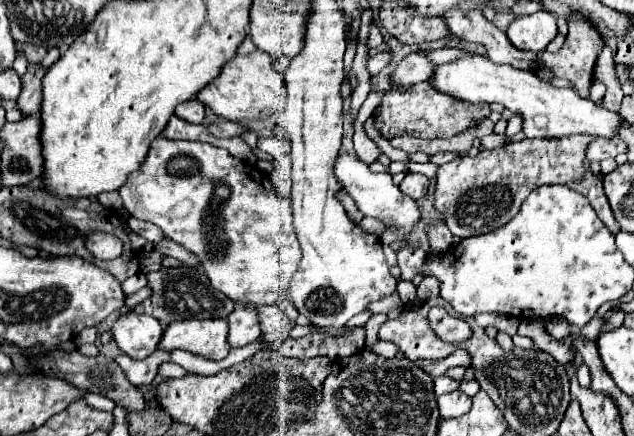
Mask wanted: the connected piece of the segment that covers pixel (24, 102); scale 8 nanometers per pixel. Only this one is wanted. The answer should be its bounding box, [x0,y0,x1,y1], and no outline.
[18,64,46,116]

